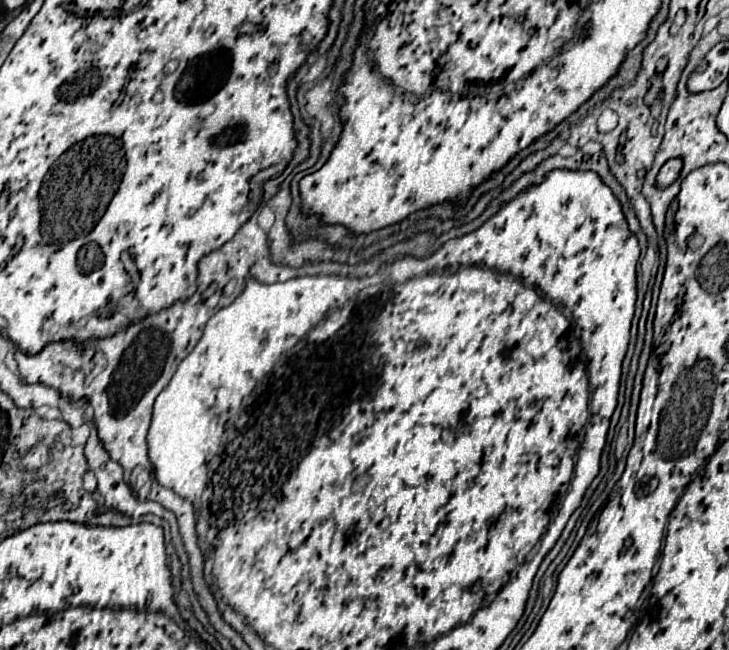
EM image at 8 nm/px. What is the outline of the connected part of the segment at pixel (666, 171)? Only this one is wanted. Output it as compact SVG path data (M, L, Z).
M673 158L673 160L669 160L669 162L665 162L665 166L659 170L659 176L657 176L657 184L661 186L661 188L665 188L665 186L669 186L677 176L679 176L679 170L681 170L681 160L677 160L677 158Z

